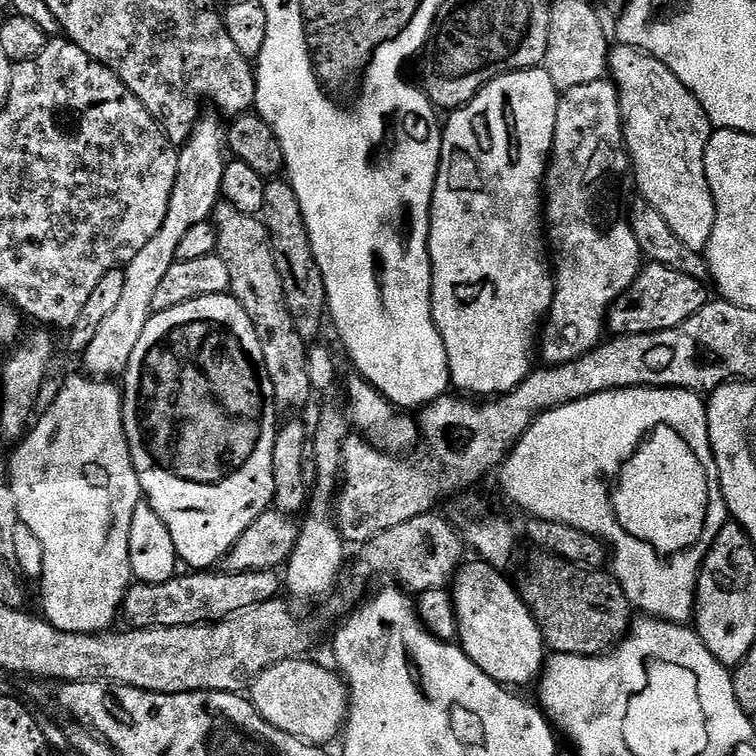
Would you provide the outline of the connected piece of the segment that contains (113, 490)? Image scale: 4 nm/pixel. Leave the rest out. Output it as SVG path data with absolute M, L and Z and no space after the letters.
M79 375L72 376L64 385L59 385L52 405L45 412L39 413L38 419L31 425L28 435L15 445L16 453L13 454L12 461L8 464L6 483L14 494L14 502L18 502L20 522L30 530L34 530L38 542L42 542L44 574L38 581L38 587L40 587L40 596L44 599L43 619L63 632L93 635L107 633L113 627L111 624L115 622L116 616L118 620L121 615L124 595L133 583L134 577L130 566L130 522L134 522L134 510L142 503L142 493L124 429L124 402L121 389L117 385L115 388L112 385L115 383L109 382L107 379Z

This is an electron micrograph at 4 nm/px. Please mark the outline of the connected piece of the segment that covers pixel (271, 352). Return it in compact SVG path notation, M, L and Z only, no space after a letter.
M219 203L210 217L216 230L215 255L226 262L226 271L230 274L230 295L246 310L250 322L254 322L254 330L258 334L258 343L262 346L262 362L266 362L266 374L270 374L270 386L274 386L274 398L281 409L304 408L314 397L314 389L308 374L309 345L294 330L294 322L290 318L290 310L286 306L286 294L282 290L282 278L278 278L278 266L274 262L270 234L266 230L263 219L259 215L242 214L234 206Z

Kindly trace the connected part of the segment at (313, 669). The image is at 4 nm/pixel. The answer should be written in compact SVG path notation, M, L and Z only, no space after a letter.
M293 658L286 662L278 662L270 666L250 684L250 699L258 714L273 724L278 730L290 734L294 738L304 740L308 744L328 746L332 739L341 735L348 718L348 686L331 667L323 668L320 664L311 664L308 658Z

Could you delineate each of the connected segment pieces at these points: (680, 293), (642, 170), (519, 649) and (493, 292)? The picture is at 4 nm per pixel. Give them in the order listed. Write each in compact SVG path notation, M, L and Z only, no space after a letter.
M645 263L632 285L608 307L607 331L617 337L676 328L694 314L698 314L698 310L702 310L705 304L709 303L710 295L708 296L704 287L701 281L686 274L678 274L678 270L670 270L670 266Z
M617 43L608 53L608 72L620 95L620 109L622 110L622 122L624 123L624 147L628 150L630 172L634 177L634 188L636 184L637 190L640 191L637 193L647 204L654 206L654 210L658 210L658 214L662 214L662 218L666 218L670 230L674 230L675 236L684 245L690 246L690 250L703 253L710 242L710 234L714 234L714 218L716 217L714 198L710 194L710 182L706 182L706 166L704 165L706 146L714 129L712 123L708 121L708 116L704 113L704 107L698 102L698 98L694 98L694 94L690 94L690 90L686 90L686 86L682 86L682 82L678 82L678 78L665 64L658 62L658 58L654 58L649 52L644 52L640 48Z
M465 563L450 585L460 627L458 643L464 653L474 662L474 666L481 668L497 684L513 686L512 684L528 684L531 680L533 683L544 667L546 645L539 626L534 622L532 611L524 604L517 585L511 584L505 573L498 571L497 568L491 568L486 563L475 563Z
M543 67L526 68L522 72L507 72L505 76L495 76L488 85L482 89L475 98L465 104L463 108L457 108L451 113L452 116L442 128L444 141L442 142L442 150L440 151L440 169L438 170L438 178L434 186L434 194L432 195L432 225L428 231L428 253L430 254L430 262L432 263L432 321L436 324L438 334L442 338L442 342L446 346L446 358L448 359L448 375L450 384L457 393L467 394L472 398L495 398L503 396L505 392L514 392L519 384L528 377L529 372L533 371L532 356L534 360L534 349L538 344L538 333L542 328L542 321L547 317L550 306L552 305L552 296L556 292L553 273L550 271L550 260L546 255L546 232L542 227L542 189L544 188L544 178L546 169L550 163L552 155L552 139L554 138L554 126L558 118L558 102L561 93L554 86L554 82L550 82L550 74L545 72Z

